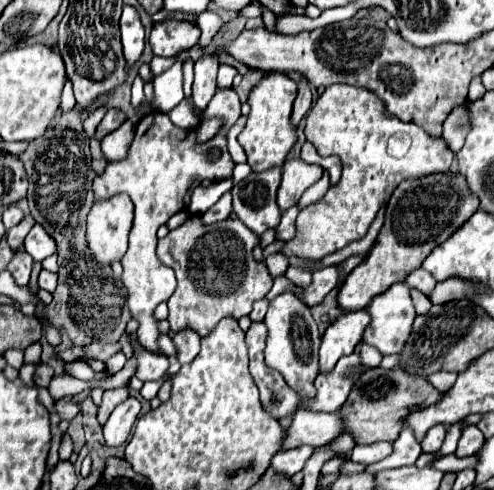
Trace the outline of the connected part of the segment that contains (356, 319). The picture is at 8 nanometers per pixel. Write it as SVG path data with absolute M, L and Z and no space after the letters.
M358 310L358 312L342 314L338 320L334 320L326 328L322 336L322 346L320 346L322 374L328 374L342 356L348 356L354 352L366 324L368 324L368 314L364 314L364 310Z

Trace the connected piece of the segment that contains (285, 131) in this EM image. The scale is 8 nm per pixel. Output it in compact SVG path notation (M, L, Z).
M266 72L262 80L250 90L248 94L250 114L248 114L246 128L238 136L238 142L242 144L248 156L248 164L252 166L254 172L262 172L272 166L282 166L286 154L294 146L296 128L290 124L290 114L292 114L292 102L296 98L296 88L298 84L288 74Z

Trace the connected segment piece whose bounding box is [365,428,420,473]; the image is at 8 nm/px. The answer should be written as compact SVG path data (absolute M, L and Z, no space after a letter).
M402 428L400 436L392 444L392 454L380 462L376 462L366 467L365 471L376 473L382 471L382 468L396 468L396 466L412 466L418 456L420 456L420 444L416 442L412 430Z

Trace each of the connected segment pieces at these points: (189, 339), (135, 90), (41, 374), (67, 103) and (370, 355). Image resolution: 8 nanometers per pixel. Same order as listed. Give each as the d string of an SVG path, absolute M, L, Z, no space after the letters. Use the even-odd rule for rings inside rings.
M182 328L174 334L172 338L174 346L176 346L176 358L180 364L188 364L192 362L192 358L200 352L200 336L198 332L194 332L192 328Z
M137 74L131 88L131 103L134 108L138 106L144 106L144 104L146 104L146 98L144 96L143 88L144 82L139 76L139 74Z
M38 364L36 374L34 374L34 382L38 386L48 386L50 380L52 380L52 376L54 376L54 370L48 364Z
M70 80L66 82L61 94L60 109L63 112L69 112L75 105L76 100L73 93L73 87Z
M362 344L362 346L360 346L360 360L362 360L362 364L364 364L366 368L374 368L374 366L380 364L382 354L380 354L376 348L372 348L372 346L368 346L368 344Z

